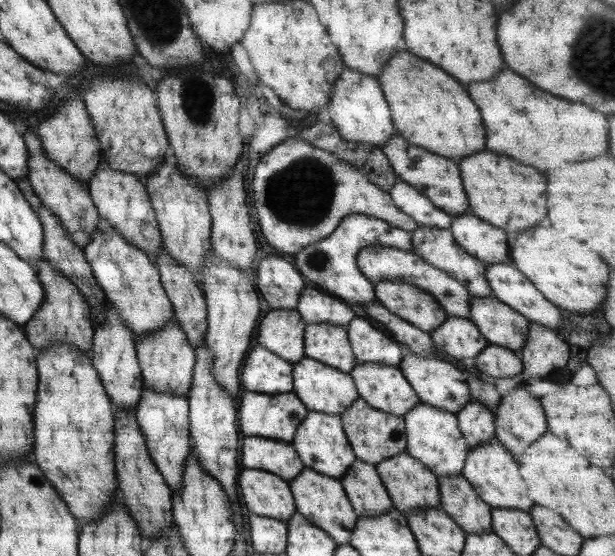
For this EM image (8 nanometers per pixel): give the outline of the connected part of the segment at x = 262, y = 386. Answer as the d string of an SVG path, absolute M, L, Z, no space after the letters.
M256 345L242 362L239 384L245 391L258 394L292 392L292 365Z

